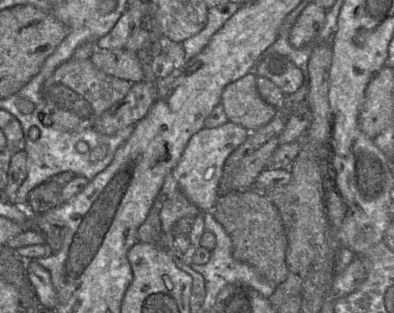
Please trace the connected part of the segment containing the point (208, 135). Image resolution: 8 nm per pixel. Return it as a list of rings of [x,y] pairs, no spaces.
[[[228,121],[217,128],[203,128],[189,140],[173,174],[185,196],[201,212],[213,211],[219,198],[219,183],[225,162],[247,140],[250,133],[246,128]]]

